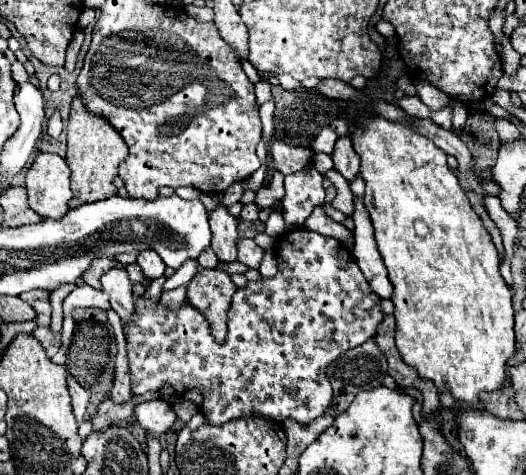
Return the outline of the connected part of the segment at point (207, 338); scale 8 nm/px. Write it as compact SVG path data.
M293 230L283 238L277 254L277 276L249 282L247 288L235 292L227 312L229 334L221 344L213 340L209 324L189 304L183 304L179 310L167 310L161 304L153 306L143 296L135 300L137 312L125 328L133 394L155 392L161 384L171 384L179 396L197 404L207 422L215 426L251 414L277 422L293 418L299 424L309 424L317 416L323 416L333 396L325 368L341 352L375 336L377 326L383 320L381 298L373 294L355 264L355 258L339 240L311 230Z

